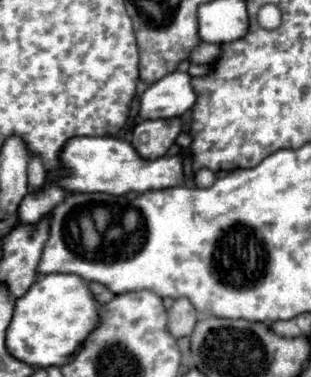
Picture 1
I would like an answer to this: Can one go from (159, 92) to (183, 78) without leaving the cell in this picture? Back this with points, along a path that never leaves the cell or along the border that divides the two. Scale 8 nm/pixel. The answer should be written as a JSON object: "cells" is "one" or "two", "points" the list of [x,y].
{"cells":"one","points":[[170,84]]}

